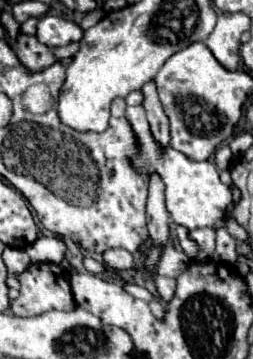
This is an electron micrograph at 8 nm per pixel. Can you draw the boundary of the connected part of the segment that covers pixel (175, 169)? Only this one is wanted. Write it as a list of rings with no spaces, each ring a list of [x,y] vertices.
[[[126,107],[126,119],[132,123],[132,129],[138,137],[140,153],[132,159],[132,165],[140,171],[150,175],[152,171],[160,173],[164,185],[166,185],[166,209],[172,217],[174,223],[186,227],[186,229],[198,229],[198,227],[216,227],[216,223],[224,217],[224,211],[232,203],[232,193],[230,187],[226,187],[220,177],[218,169],[210,161],[192,161],[180,151],[168,147],[162,149],[148,127],[148,119],[144,115],[144,107]]]

